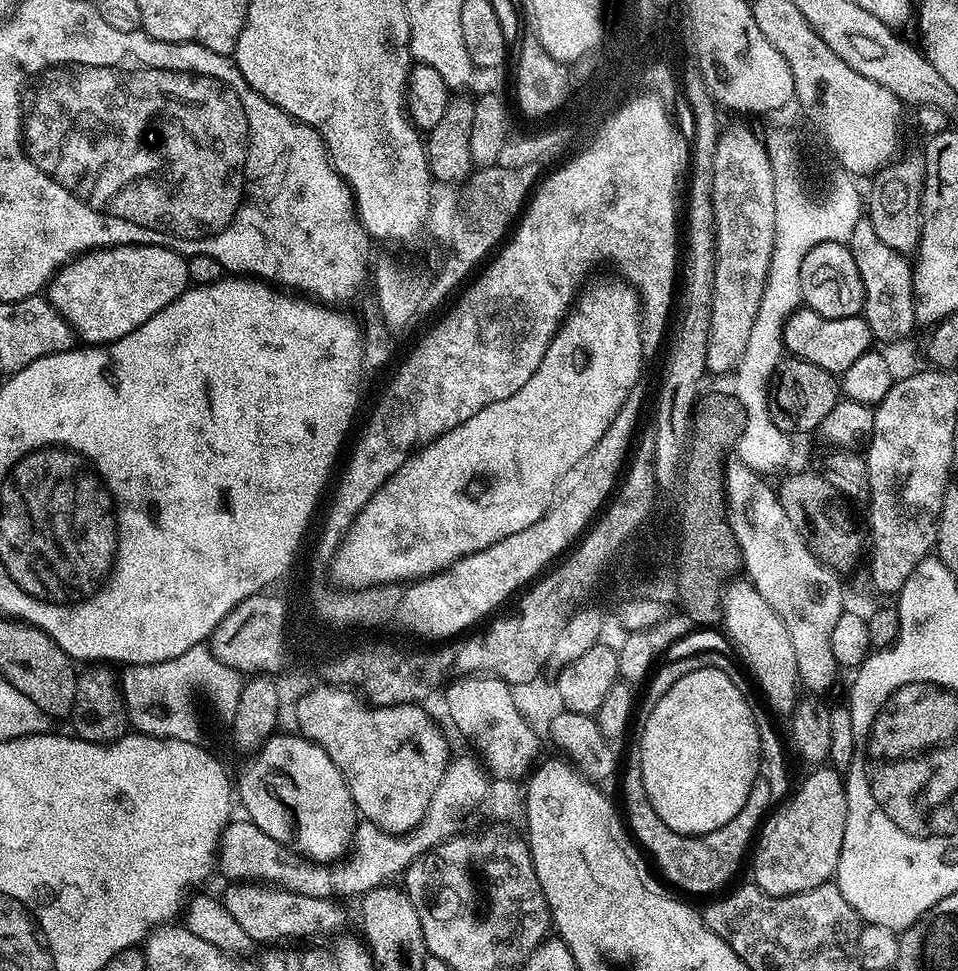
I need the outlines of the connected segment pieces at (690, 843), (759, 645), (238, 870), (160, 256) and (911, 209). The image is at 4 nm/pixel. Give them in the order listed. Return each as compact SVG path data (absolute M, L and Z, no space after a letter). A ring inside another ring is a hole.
M636 742L632 743L628 752L622 780L622 798L622 812L632 838L654 856L658 872L660 870L676 887L692 894L706 894L718 889L739 870L740 864L743 860L745 863L753 847L760 825L764 823L774 804L770 794L770 782L757 778L754 786L750 786L750 794L742 810L738 810L738 814L734 814L734 818L726 822L726 826L710 830L704 837L680 835L662 822L662 818L650 804L645 784L642 782L641 748Z
M732 578L723 585L722 628L727 639L736 647L735 655L739 663L750 673L755 687L760 688L763 699L773 713L791 714L796 708L798 699L798 662L794 662L794 645L790 642L790 634L786 634L786 626L782 618L758 594L758 590L747 578Z
M247 818L233 819L225 828L220 844L220 856L224 865L228 865L228 880L239 882L250 881L270 881L284 882L287 876L294 876L294 880L299 887L307 887L312 880L312 870L321 868L321 861L312 860L309 856L303 856L301 852L295 852L282 842L270 838L256 824Z
M118 244L114 248L86 252L83 256L77 256L72 263L65 264L52 277L46 289L46 299L62 314L62 318L66 318L85 345L107 346L142 326L142 322L154 318L158 310L170 306L170 302L177 300L189 287L187 259L174 249L157 244Z
M916 158L904 164L895 163L875 177L872 197L866 200L866 218L874 226L874 234L903 254L915 253L920 247L920 226L924 210L924 162Z

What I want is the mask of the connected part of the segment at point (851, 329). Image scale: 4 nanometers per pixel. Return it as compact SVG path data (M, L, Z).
M801 306L784 324L784 346L793 357L822 366L822 370L842 374L855 359L873 347L874 337L863 315L850 318L822 318L810 307Z

